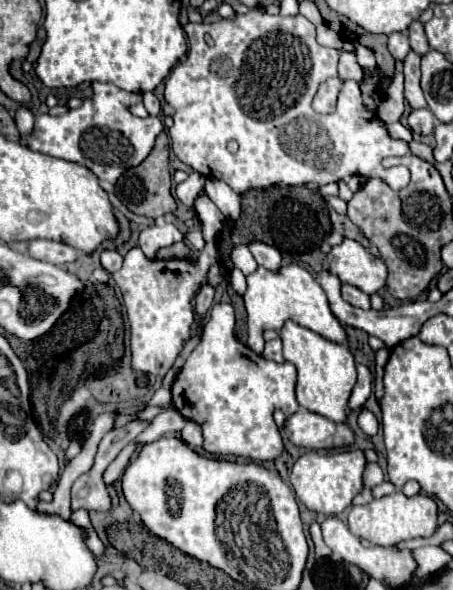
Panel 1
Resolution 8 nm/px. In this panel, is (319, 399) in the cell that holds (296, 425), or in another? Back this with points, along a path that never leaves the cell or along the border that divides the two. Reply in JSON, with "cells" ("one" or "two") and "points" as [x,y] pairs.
{"cells":"two","points":[[301,408],[318,413],[318,415],[323,415],[336,423],[346,422]]}

